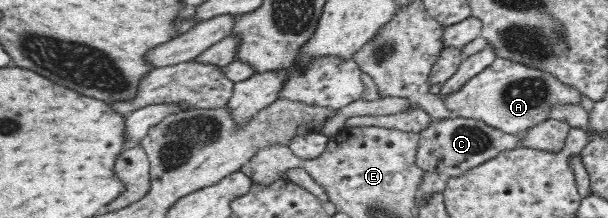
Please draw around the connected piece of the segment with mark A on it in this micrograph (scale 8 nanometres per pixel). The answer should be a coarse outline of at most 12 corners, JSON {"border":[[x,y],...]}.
{"border":[[497,57],[441,98],[456,117],[521,135],[576,87]]}

